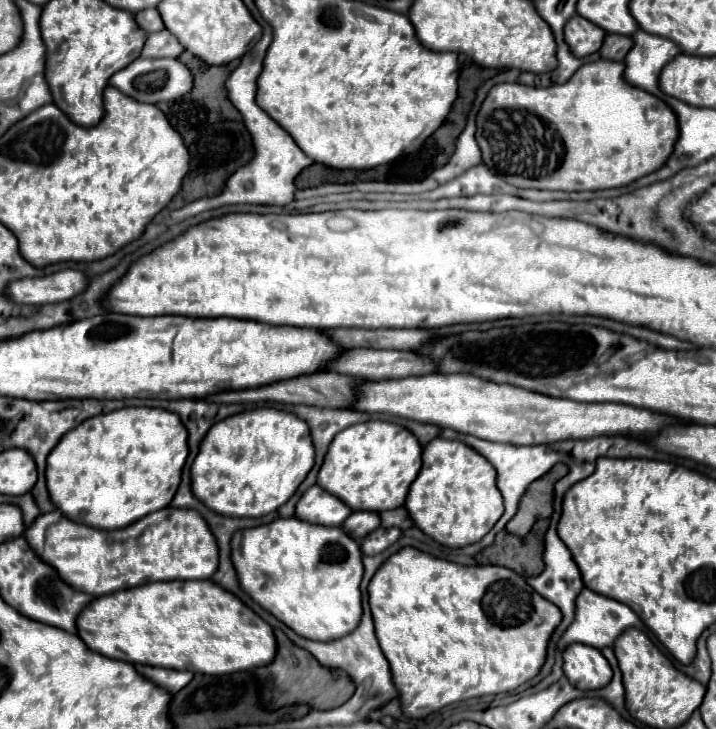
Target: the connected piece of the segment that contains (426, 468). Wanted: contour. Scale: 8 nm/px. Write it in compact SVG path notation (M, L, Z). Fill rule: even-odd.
M434 439L424 447L424 465L410 485L406 509L414 523L432 539L448 547L478 543L502 517L504 499L496 487L496 469L486 457L462 441Z

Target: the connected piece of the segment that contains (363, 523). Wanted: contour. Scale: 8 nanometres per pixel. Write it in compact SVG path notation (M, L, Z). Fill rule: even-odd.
M354 511L346 521L344 521L344 531L356 539L362 541L366 533L372 533L380 525L380 515L378 513L364 513L364 511Z

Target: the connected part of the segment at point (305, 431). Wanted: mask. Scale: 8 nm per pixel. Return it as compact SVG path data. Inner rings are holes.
M258 407L254 411L242 411L238 415L232 415L226 421L218 421L218 423L214 423L210 427L210 433L206 433L206 437L202 439L200 453L198 453L198 457L196 457L194 465L192 465L192 491L194 491L194 495L208 509L214 509L220 515L230 515L230 517L262 517L262 515L268 515L268 513L276 511L278 507L282 507L294 495L294 491L300 487L300 483L306 479L306 475L310 473L312 467L314 467L314 445L310 441L310 427L300 417L296 417L294 413L280 411L280 409L274 409L274 407Z

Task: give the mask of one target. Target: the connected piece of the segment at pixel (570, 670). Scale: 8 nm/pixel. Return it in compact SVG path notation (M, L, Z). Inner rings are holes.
M570 645L564 651L564 675L576 689L590 691L606 687L612 679L612 669L598 649L590 649L590 645Z

